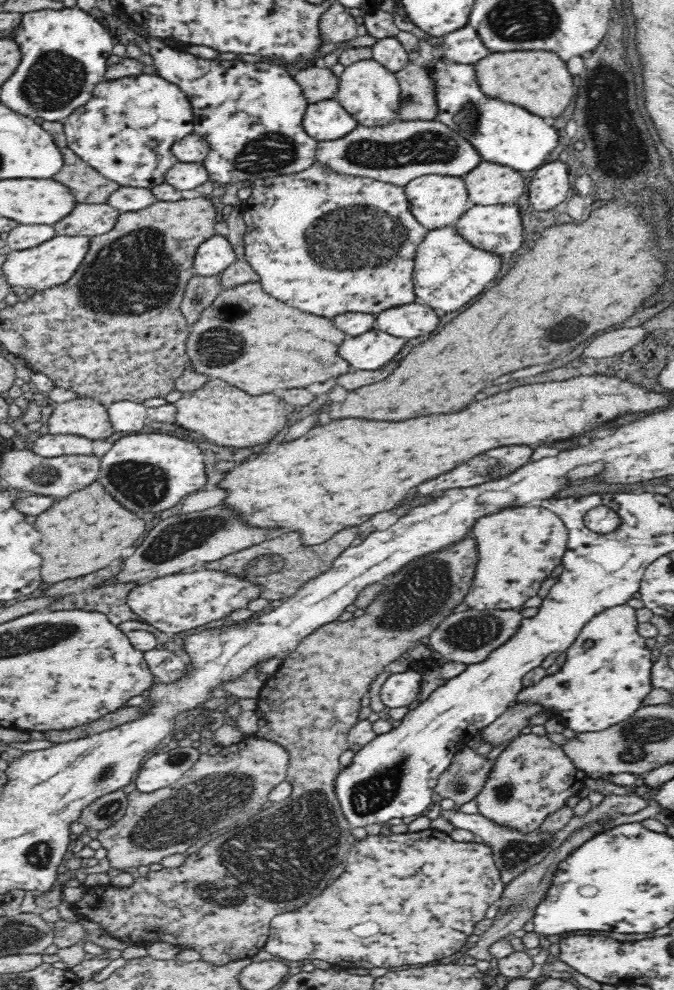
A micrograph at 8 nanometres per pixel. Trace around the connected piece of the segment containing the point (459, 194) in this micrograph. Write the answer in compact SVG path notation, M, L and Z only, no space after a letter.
M426 174L426 176L414 178L404 188L410 212L415 216L418 224L421 224L428 231L453 226L467 210L472 208L468 204L469 198L462 177Z

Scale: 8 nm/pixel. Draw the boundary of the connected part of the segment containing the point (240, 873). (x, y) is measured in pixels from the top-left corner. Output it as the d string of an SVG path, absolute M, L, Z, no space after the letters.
M471 536L442 550L423 554L386 577L382 590L366 606L364 614L346 621L327 622L300 639L294 650L285 654L279 669L264 682L257 696L258 709L264 712L267 725L254 734L272 739L289 753L286 780L292 783L291 795L260 810L242 826L208 841L179 868L150 871L144 878L135 880L131 888L110 885L88 888L82 900L74 904L78 916L99 922L111 937L134 945L164 942L190 946L202 955L202 961L218 966L256 956L268 941L272 919L278 914L300 909L328 888L342 872L342 858L357 842L336 796L335 786L342 770L340 756L350 749L348 734L359 721L360 699L386 667L401 659L404 652L410 652L422 638L428 638L457 606L465 602L478 560L476 541Z

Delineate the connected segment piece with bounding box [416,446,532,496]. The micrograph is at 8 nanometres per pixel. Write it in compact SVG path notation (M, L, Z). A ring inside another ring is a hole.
M504 446L498 450L488 450L488 454L476 456L456 470L442 474L440 478L428 480L416 486L418 496L434 496L452 488L468 488L484 482L497 481L516 472L528 462L532 448L528 446Z

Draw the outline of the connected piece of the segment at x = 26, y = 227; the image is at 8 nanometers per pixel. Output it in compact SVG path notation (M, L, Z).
M19 224L6 236L7 251L26 250L56 236L53 225Z

